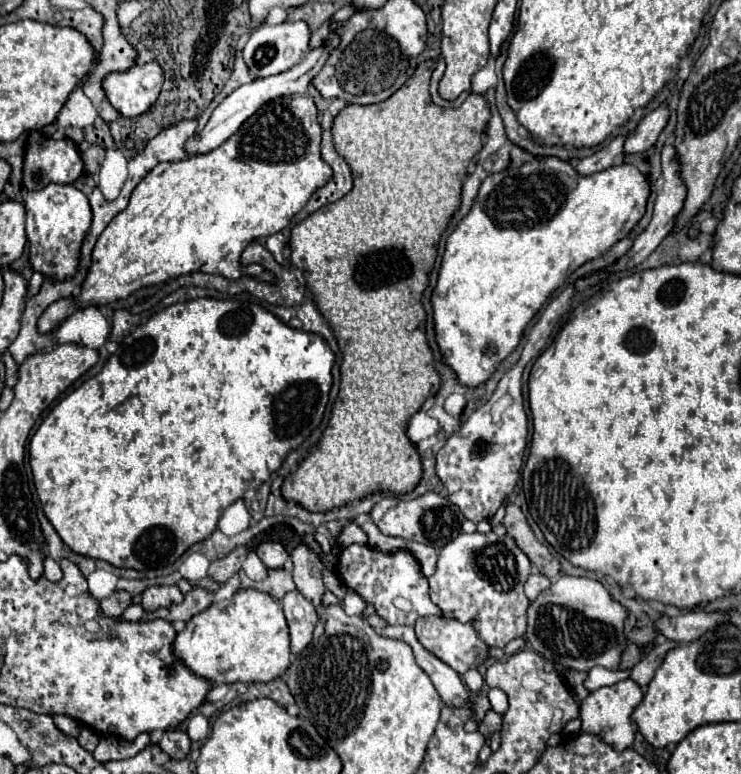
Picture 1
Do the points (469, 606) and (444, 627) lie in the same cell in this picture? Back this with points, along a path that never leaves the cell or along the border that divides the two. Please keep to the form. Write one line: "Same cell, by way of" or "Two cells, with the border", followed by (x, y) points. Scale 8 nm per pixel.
Two cells, with the border (443, 615), (447, 618), (455, 618), (455, 620), (462, 623), (473, 621), (481, 638), (484, 638), (484, 641), (492, 647)

